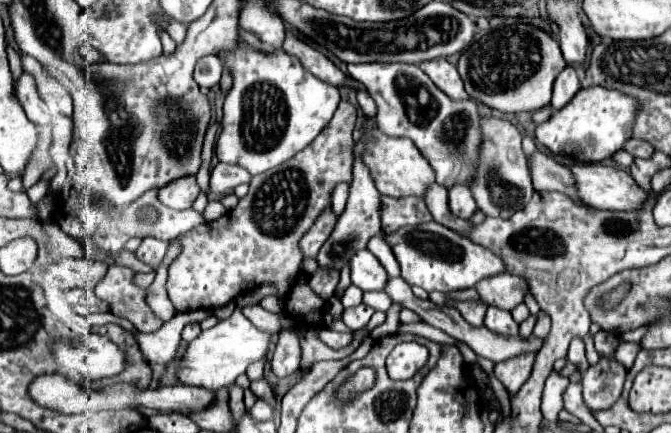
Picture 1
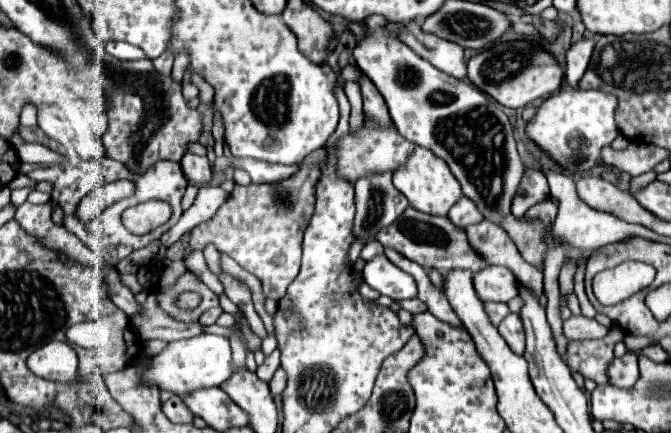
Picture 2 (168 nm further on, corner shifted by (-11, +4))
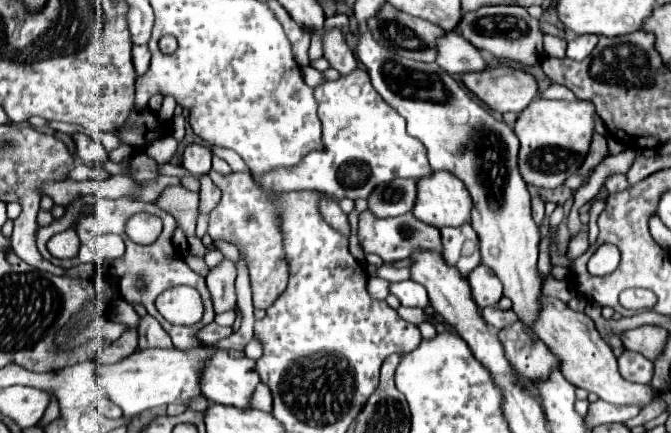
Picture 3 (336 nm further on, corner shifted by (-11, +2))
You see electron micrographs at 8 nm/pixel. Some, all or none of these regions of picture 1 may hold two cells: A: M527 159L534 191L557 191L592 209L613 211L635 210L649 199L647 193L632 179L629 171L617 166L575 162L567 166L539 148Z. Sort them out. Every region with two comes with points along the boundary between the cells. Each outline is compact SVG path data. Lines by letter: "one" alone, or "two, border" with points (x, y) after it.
A: two, border (568, 166), (568, 172), (574, 180), (572, 189), (579, 200)

